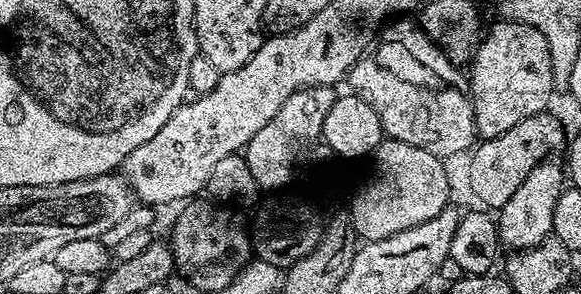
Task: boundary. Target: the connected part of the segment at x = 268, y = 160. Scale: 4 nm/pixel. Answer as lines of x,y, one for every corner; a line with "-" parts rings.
328,84
300,88
292,93
288,102
276,110
276,118
260,130
246,143
244,155
248,162
248,170
252,170
252,178
256,178
259,189
282,188
290,180
290,163
294,160
294,147
305,140
317,141
322,134
324,117
332,110
332,102
336,98
335,89

